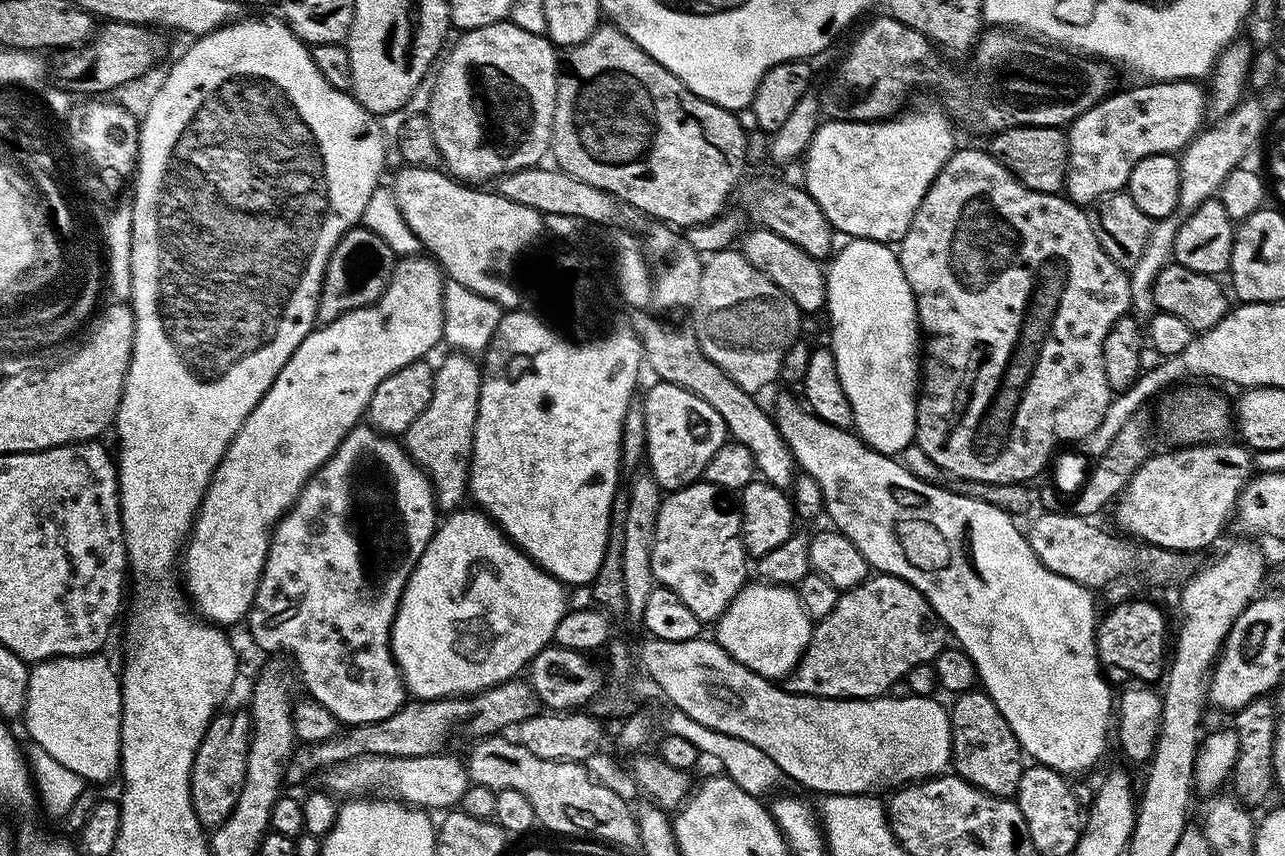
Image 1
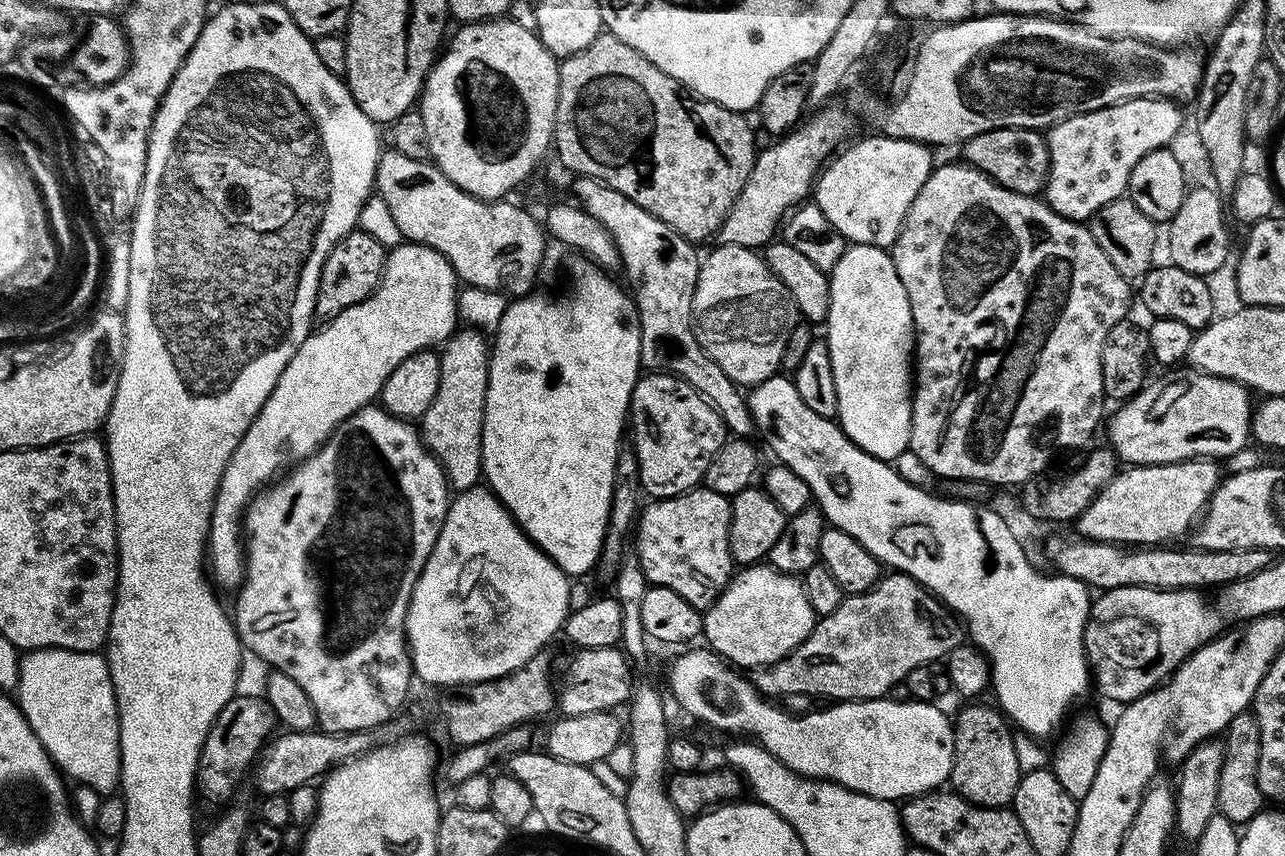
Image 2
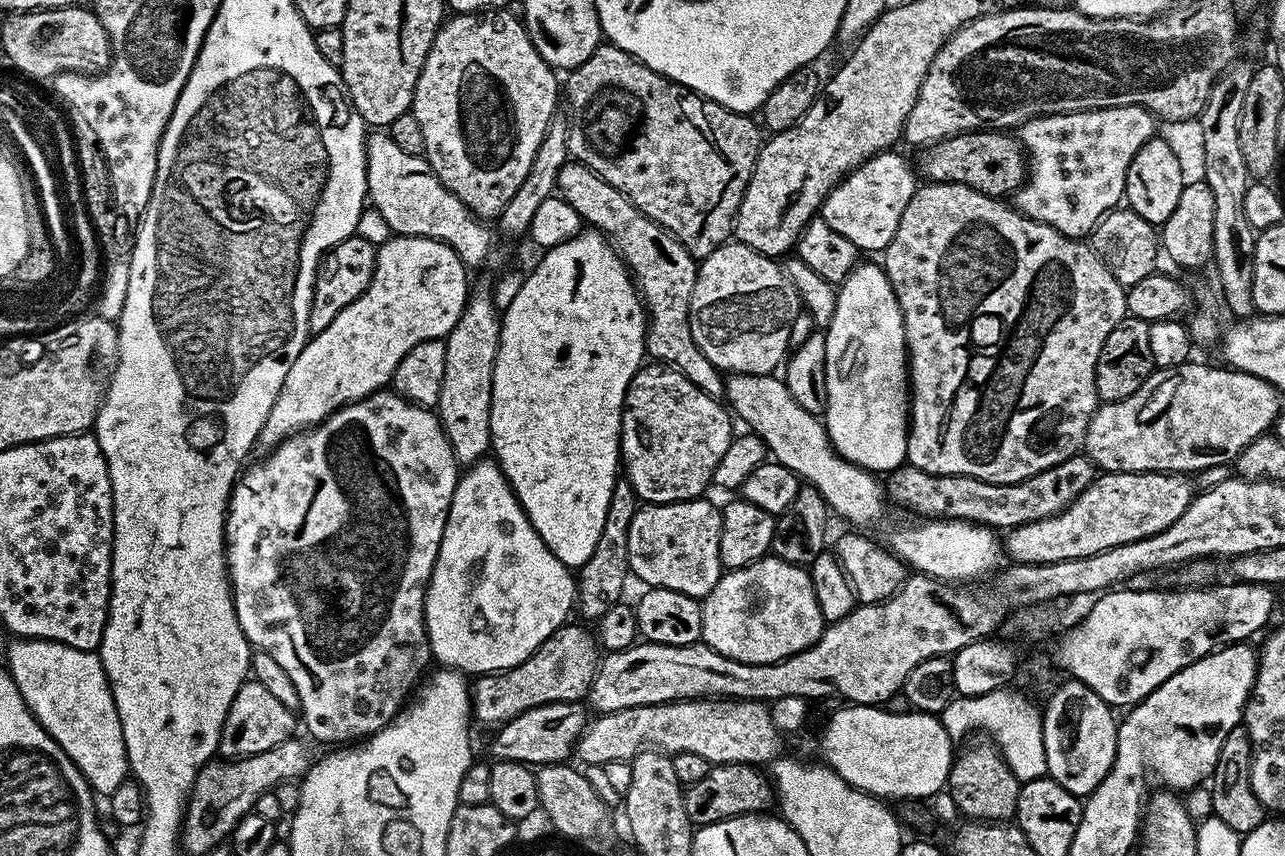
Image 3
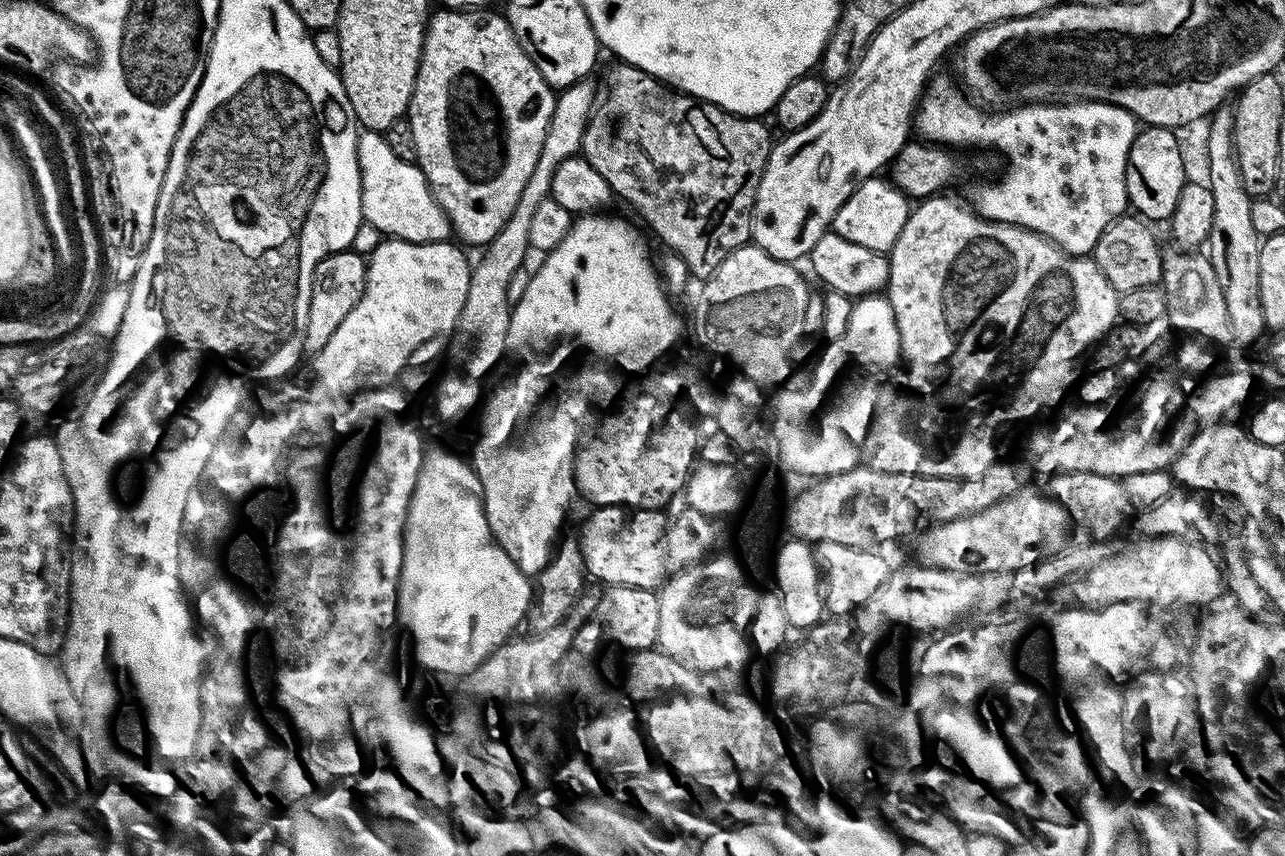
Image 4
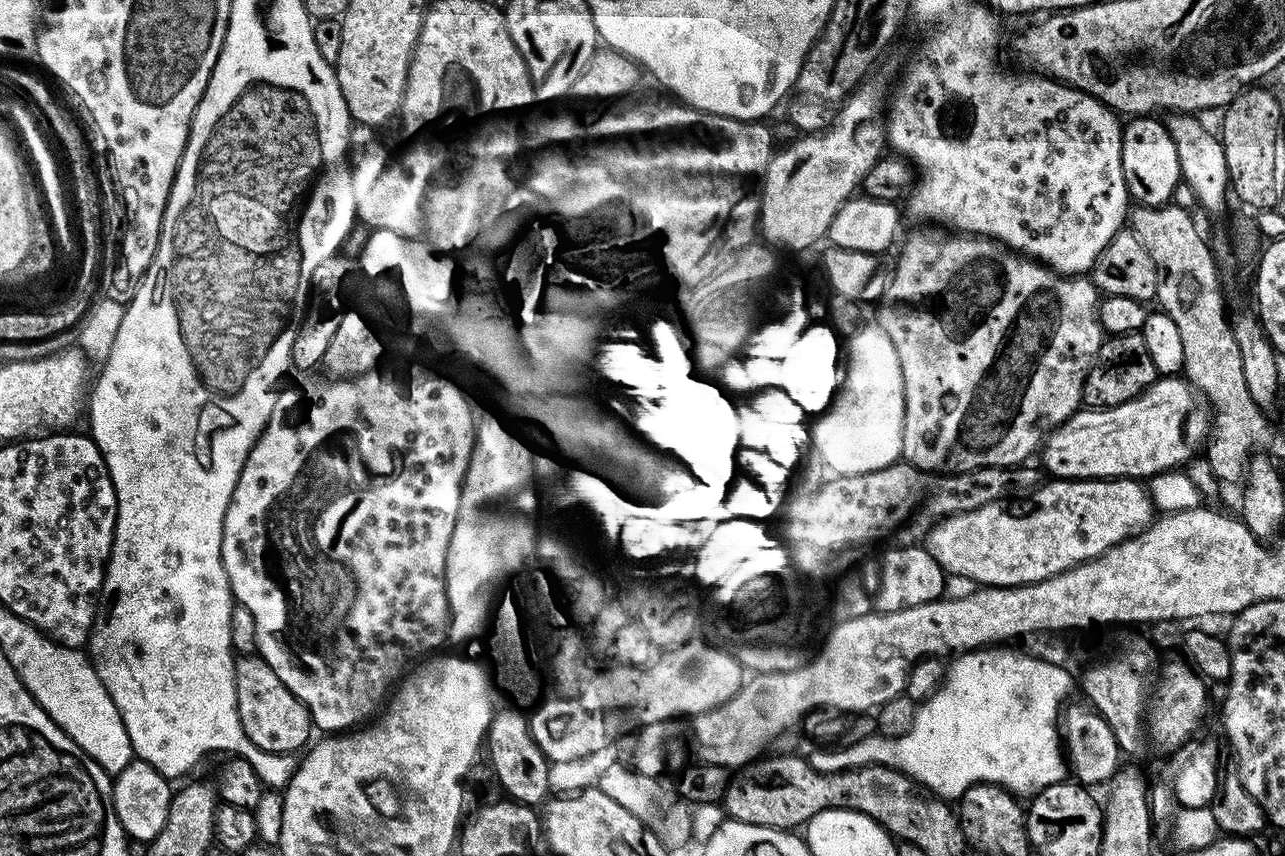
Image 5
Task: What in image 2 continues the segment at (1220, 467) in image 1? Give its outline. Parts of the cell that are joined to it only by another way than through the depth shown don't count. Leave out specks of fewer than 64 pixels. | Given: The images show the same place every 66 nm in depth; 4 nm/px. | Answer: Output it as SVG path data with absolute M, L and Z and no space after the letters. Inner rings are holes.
M1199 459L1177 464L1125 467L1117 471L1115 478L1100 491L1094 502L1090 502L1080 519L1075 521L1075 531L1088 540L1121 546L1164 546L1169 543L1167 540L1176 540L1187 532L1189 535L1190 529L1207 509L1208 500L1222 479L1222 472L1216 466L1215 459Z

